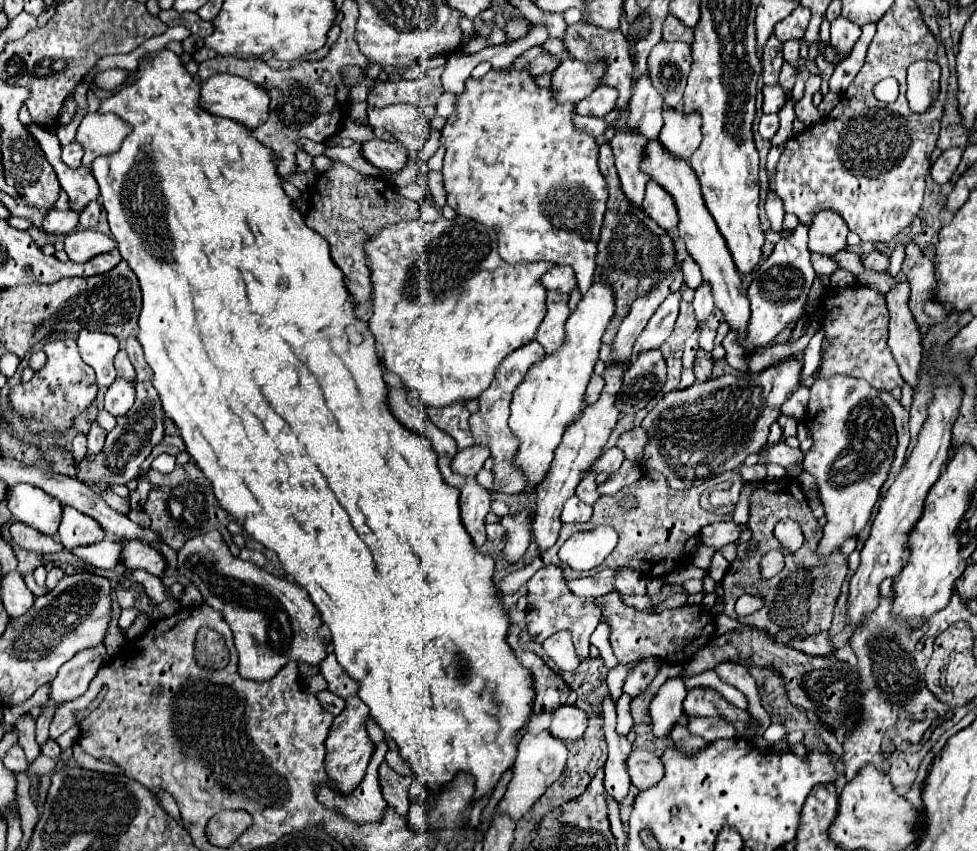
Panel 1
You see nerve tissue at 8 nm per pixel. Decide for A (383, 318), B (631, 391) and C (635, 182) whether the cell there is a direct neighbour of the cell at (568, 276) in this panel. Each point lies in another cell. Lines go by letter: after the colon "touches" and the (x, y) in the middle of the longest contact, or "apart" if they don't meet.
A: touches (543, 274)
B: apart
C: apart

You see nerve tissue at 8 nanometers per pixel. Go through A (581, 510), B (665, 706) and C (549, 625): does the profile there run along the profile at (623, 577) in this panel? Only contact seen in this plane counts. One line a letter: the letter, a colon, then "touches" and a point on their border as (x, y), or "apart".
A: apart
B: apart
C: apart

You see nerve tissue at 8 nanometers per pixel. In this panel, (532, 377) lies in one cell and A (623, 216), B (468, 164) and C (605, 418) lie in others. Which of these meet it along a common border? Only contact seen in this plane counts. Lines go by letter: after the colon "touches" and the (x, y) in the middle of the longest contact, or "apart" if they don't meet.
A: touches (614, 303)
B: touches (589, 287)
C: touches (556, 448)

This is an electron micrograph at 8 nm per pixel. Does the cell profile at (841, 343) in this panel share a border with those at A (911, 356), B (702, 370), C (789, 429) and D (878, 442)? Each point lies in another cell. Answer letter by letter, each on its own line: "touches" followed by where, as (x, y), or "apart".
A: touches (888, 344)
B: apart
C: apart
D: touches (851, 376)

